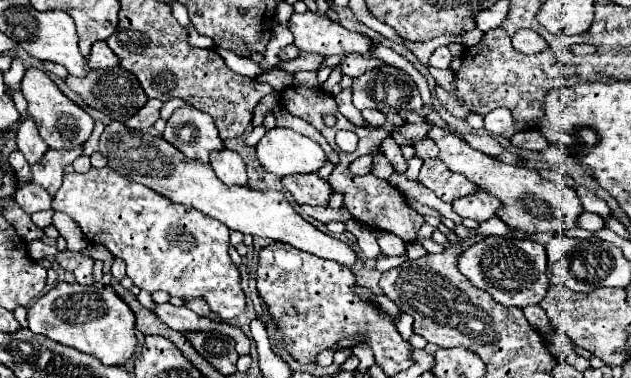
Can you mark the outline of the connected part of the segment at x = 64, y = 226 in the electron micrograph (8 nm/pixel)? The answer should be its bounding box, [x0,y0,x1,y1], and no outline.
[52,211,88,250]

